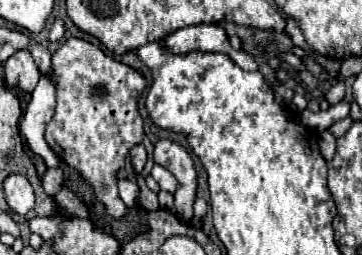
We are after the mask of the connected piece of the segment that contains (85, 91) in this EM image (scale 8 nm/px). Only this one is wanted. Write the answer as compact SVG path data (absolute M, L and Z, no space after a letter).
M69 38L67 42L63 42L63 44L59 46L59 50L53 54L51 64L53 64L53 70L55 70L55 76L57 76L57 108L55 108L55 116L53 116L53 120L51 120L51 122L47 124L47 128L45 128L45 140L51 144L51 148L53 148L53 142L59 146L59 156L61 156L71 168L79 170L81 176L83 176L83 178L95 188L95 196L107 206L107 212L109 212L113 218L121 218L121 216L127 212L127 206L121 202L121 198L119 198L119 194L117 194L115 172L125 164L125 158L127 158L129 150L131 150L135 144L139 144L139 142L143 140L143 120L141 120L139 110L137 110L137 98L139 98L139 92L137 92L137 90L143 92L145 86L147 86L147 82L145 82L145 78L143 78L139 72L135 72L135 70L129 68L127 64L117 62L117 60L105 56L105 52L103 52L101 48L97 48L97 46L93 46L93 44L85 42L85 40L79 40L79 38Z

